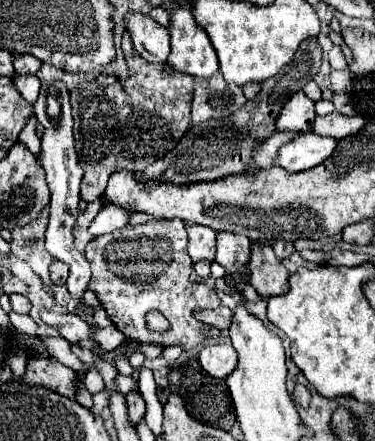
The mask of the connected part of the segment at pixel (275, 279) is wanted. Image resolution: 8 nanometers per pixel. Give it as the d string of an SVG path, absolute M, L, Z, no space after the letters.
M257 246L251 248L251 260L249 260L249 284L263 296L275 296L275 294L287 294L289 290L289 270L283 266L283 262L273 254L271 246Z

